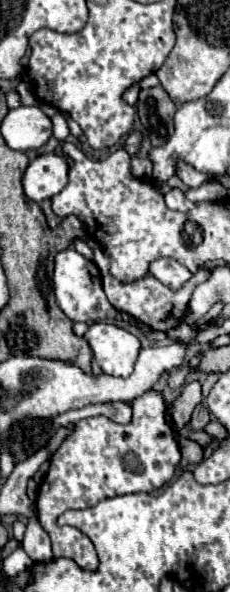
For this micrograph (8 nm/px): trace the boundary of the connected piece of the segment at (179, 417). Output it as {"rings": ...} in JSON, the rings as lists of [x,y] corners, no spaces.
{"rings":[[[195,379],[195,381],[189,381],[183,389],[183,393],[173,401],[171,405],[171,423],[175,429],[181,429],[189,423],[191,419],[191,413],[193,409],[201,403],[203,395],[201,395],[201,383]]]}

